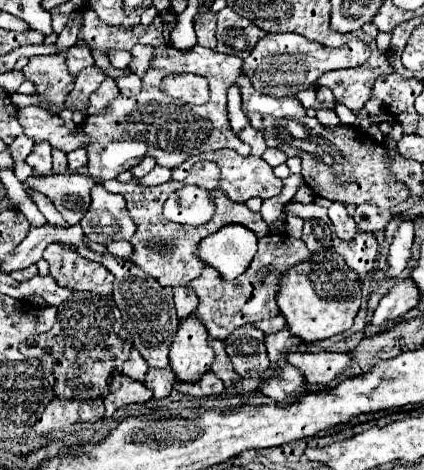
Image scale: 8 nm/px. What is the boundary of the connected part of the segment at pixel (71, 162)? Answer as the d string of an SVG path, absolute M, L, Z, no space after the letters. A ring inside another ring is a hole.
M76 148L76 150L72 150L68 154L68 168L72 172L78 170L78 168L82 168L82 166L86 166L86 162L88 162L88 158L86 158L86 150L84 148Z

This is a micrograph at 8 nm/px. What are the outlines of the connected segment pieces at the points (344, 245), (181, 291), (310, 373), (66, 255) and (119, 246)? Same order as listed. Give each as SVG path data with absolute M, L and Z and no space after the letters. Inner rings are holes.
M358 232L356 238L350 242L344 242L336 236L332 240L334 240L334 252L342 254L348 268L352 268L358 276L364 278L374 272L376 256L378 256L378 242L376 242L374 234Z
M186 286L174 288L174 302L176 302L176 312L178 312L180 320L186 320L198 308L196 294L192 294Z
M310 352L310 354L290 354L288 362L302 370L310 386L326 388L336 374L342 374L352 366L352 356L348 352Z
M64 244L48 246L44 258L50 262L50 276L58 286L102 296L112 294L114 276L104 264L88 260Z
M108 242L106 248L108 248L108 252L112 252L114 256L120 256L124 260L130 260L130 256L132 256L132 244L130 242Z

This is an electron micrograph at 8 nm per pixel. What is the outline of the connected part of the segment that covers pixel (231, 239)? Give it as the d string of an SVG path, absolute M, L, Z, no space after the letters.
M230 224L222 226L216 234L204 238L198 244L196 256L214 266L226 280L234 280L250 266L258 250L256 244L256 232L240 224Z

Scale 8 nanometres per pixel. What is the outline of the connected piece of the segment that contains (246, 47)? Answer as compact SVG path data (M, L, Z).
M230 6L222 8L216 16L218 16L218 28L216 28L216 38L218 38L216 50L218 52L232 54L244 60L252 52L256 42L264 38L266 34L256 24L238 16Z

